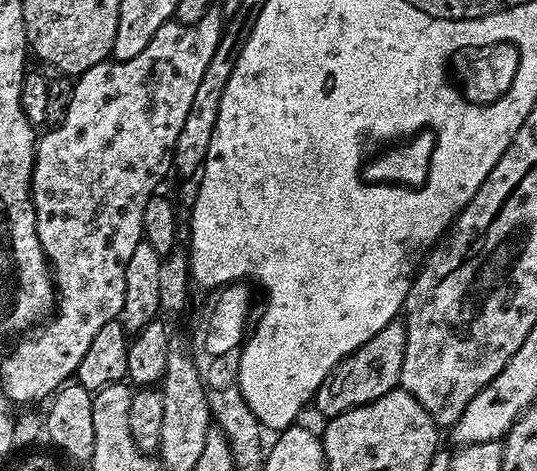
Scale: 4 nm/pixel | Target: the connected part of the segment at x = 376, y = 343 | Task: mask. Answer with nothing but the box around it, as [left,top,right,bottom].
[314,318,407,418]

